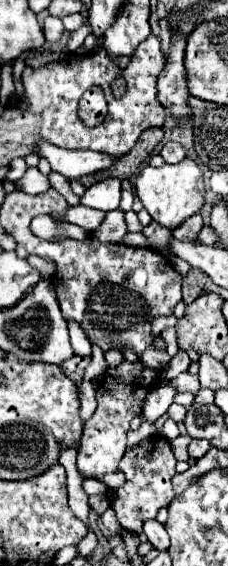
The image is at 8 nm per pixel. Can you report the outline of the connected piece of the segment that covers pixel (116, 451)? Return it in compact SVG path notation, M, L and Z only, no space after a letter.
M124 363L116 369L106 371L104 385L96 391L96 413L84 423L84 433L78 447L78 471L84 477L100 477L106 473L114 473L118 469L118 463L126 451L126 433L130 429L130 421L134 415L142 413L142 405L146 399L146 393L156 385L152 369L148 369L144 363Z

